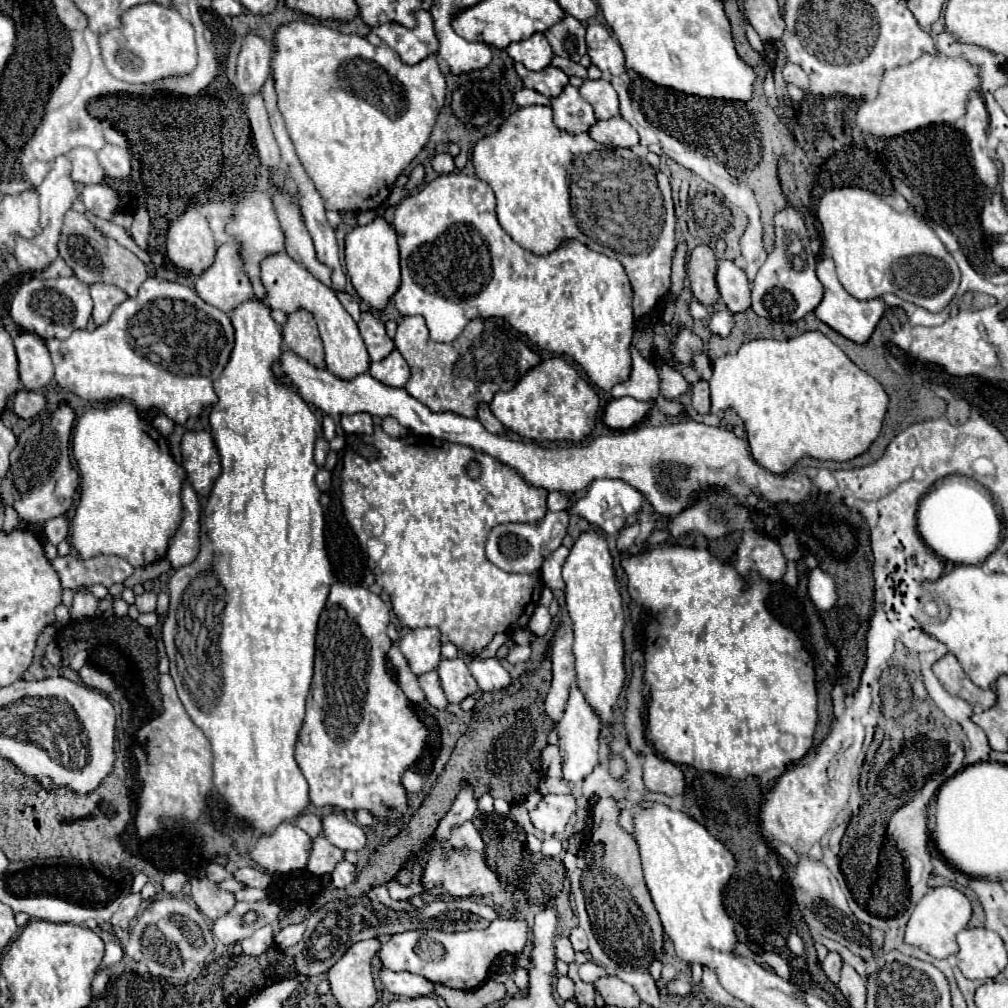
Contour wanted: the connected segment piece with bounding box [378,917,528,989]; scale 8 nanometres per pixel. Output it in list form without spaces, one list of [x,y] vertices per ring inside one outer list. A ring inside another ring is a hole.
[[[496,919],[482,931],[444,933],[438,929],[406,931],[392,935],[380,949],[382,965],[392,971],[408,971],[452,989],[476,989],[488,977],[490,963],[500,953],[520,953],[528,941],[528,925],[522,919]]]

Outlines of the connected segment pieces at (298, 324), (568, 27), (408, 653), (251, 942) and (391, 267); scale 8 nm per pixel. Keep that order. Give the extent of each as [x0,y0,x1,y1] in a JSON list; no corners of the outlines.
[[282,311,324,369],[544,15,586,63],[400,627,440,675],[242,925,274,957],[346,207,400,311]]

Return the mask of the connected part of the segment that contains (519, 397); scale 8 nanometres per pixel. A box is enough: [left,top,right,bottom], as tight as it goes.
[490,357,598,441]

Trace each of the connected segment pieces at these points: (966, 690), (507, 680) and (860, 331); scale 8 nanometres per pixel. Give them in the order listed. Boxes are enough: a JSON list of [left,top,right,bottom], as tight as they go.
[[934,653,996,709],[468,659,512,691],[816,257,886,343]]

